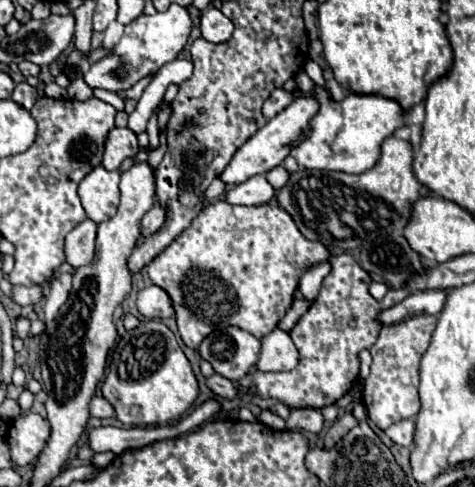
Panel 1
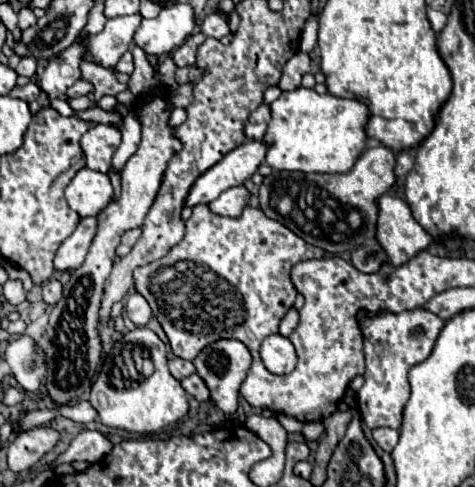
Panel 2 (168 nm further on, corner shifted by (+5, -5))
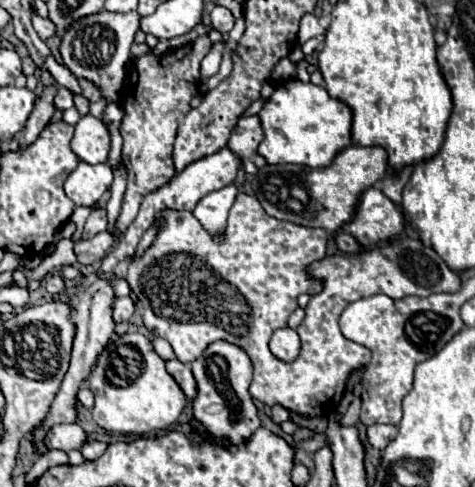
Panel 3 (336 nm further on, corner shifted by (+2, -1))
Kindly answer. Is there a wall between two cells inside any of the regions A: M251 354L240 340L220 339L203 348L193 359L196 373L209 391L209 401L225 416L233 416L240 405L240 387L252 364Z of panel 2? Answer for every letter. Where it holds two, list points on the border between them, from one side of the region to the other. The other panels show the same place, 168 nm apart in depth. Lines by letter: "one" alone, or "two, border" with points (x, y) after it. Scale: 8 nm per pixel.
A: one

